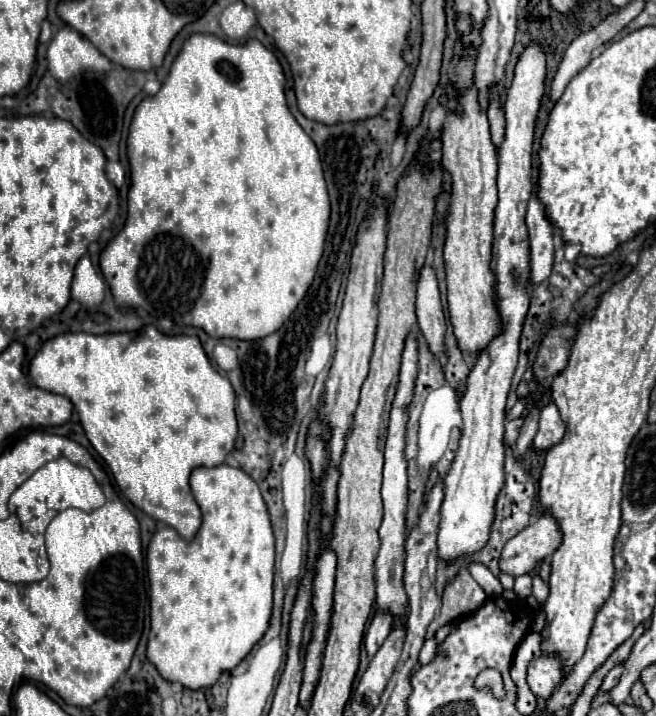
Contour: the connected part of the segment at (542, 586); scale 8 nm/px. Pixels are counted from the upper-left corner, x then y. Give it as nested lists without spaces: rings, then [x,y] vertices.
[[[533,575],[533,595],[537,597],[539,605],[545,603],[545,595],[549,595],[549,587],[539,579],[539,575]]]

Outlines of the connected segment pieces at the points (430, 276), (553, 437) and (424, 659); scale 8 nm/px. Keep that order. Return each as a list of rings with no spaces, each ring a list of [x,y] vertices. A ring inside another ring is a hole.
[[[423,265],[419,271],[419,283],[417,283],[417,323],[427,339],[431,351],[437,357],[443,357],[445,345],[445,317],[439,301],[439,289],[437,289],[437,277],[435,269],[431,265]]]
[[[547,403],[541,409],[541,419],[539,419],[539,431],[535,435],[535,447],[537,449],[549,449],[553,443],[559,443],[565,435],[565,423],[557,411],[555,403]]]
[[[429,639],[429,641],[423,645],[423,649],[421,649],[419,663],[421,663],[421,665],[427,665],[427,663],[431,663],[431,661],[433,661],[433,655],[435,655],[435,649],[437,649],[437,645],[435,645],[435,639]]]

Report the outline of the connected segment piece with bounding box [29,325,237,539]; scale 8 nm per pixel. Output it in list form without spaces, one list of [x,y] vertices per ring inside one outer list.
[[[145,325],[139,331],[131,331],[137,333],[135,337],[129,337],[129,333],[105,333],[105,335],[91,335],[91,333],[61,333],[55,335],[51,339],[47,339],[41,349],[35,353],[35,357],[29,363],[29,377],[31,381],[51,393],[63,395],[67,397],[73,407],[79,413],[81,425],[85,429],[87,439],[91,441],[91,445],[95,447],[95,451],[105,459],[105,463],[109,465],[117,487],[121,489],[121,493],[141,511],[145,511],[147,515],[151,515],[157,521],[163,521],[165,525],[173,527],[183,539],[193,539],[193,535],[199,531],[201,527],[201,509],[195,503],[191,489],[189,489],[189,475],[195,467],[215,467],[217,463],[223,463],[225,457],[233,451],[235,445],[235,437],[237,437],[237,419],[235,419],[235,393],[233,387],[229,383],[229,379],[225,375],[221,375],[219,371],[213,369],[213,365],[209,363],[201,343],[197,337],[191,335],[165,335],[161,333],[157,327],[153,325]]]

